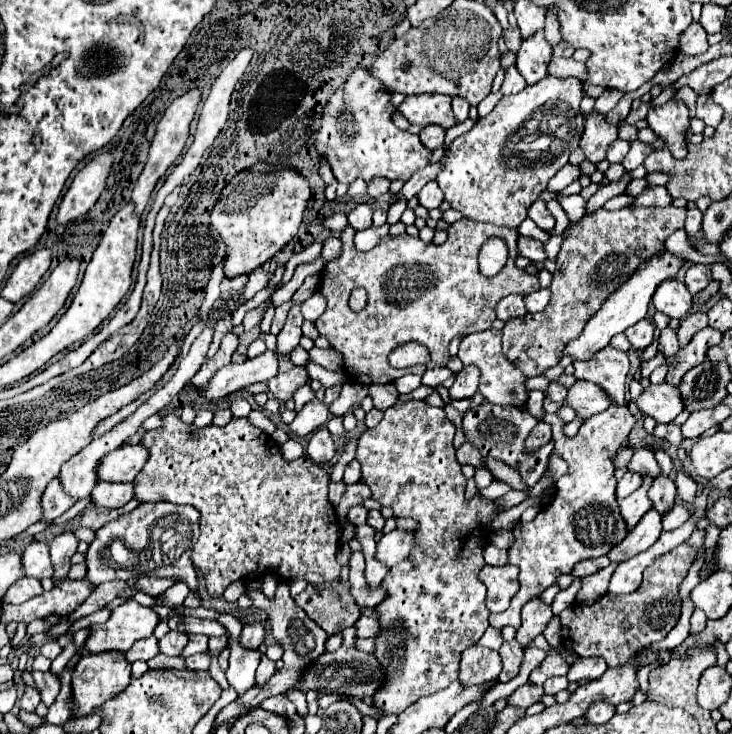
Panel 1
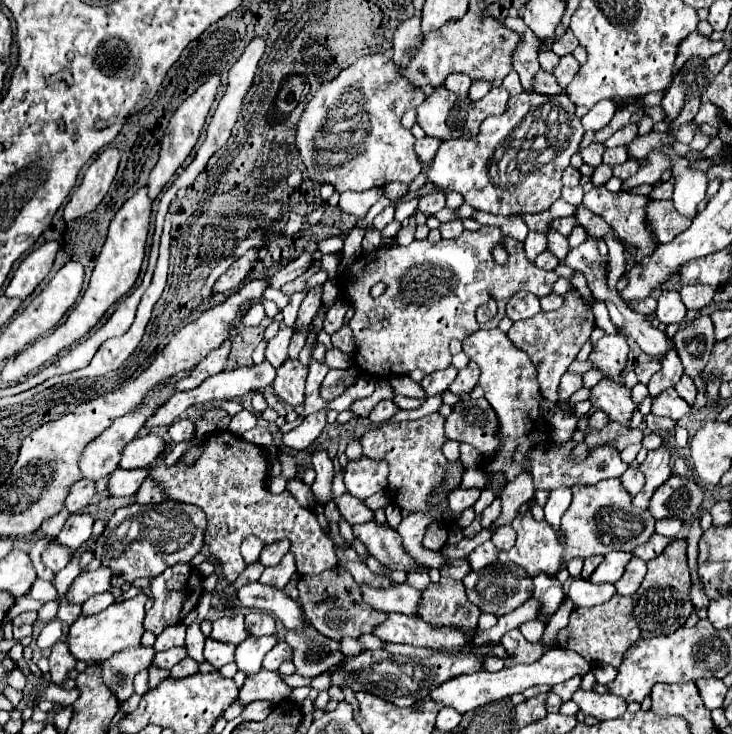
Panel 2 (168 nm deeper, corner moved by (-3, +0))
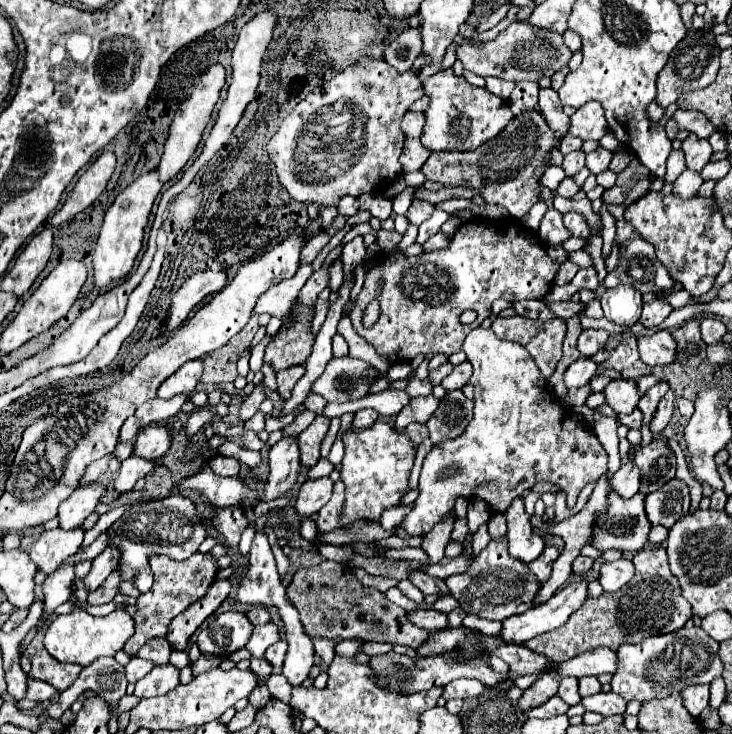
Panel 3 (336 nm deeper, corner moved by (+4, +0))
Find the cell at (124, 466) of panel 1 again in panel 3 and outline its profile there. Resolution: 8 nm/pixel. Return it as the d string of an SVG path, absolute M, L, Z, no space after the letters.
M147 426L137 434L135 440L135 450L133 454L147 458L147 460L157 460L161 458L171 446L171 432L165 426Z

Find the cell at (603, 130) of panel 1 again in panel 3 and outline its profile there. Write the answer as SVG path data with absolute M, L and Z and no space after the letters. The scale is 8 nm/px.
M581 150L567 154L567 156L563 158L563 164L561 164L565 176L569 176L569 178L573 178L583 166L585 166L585 152L581 152Z

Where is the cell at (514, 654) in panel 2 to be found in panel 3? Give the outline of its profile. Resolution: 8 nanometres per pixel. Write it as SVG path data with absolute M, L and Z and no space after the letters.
M665 546L637 552L633 564L635 576L621 590L603 592L599 598L589 596L563 626L531 638L525 642L525 646L533 652L545 654L551 662L565 662L597 646L609 646L611 650L617 650L623 642L637 644L649 636L669 634L683 628L683 624L689 620L689 602L685 602L677 578L673 578L669 572Z

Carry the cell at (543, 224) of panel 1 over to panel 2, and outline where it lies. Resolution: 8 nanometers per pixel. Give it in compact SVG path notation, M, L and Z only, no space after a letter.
M566 216L566 218L554 218L550 226L552 226L552 230L560 232L562 236L568 236L568 234L572 232L574 224L576 224L576 218L572 218L572 216Z

